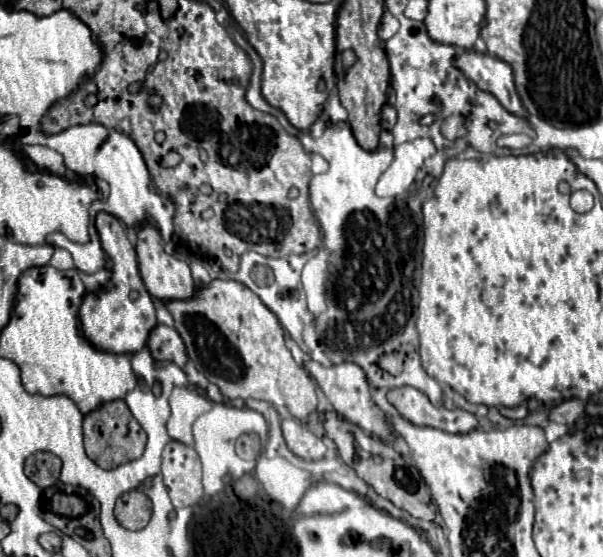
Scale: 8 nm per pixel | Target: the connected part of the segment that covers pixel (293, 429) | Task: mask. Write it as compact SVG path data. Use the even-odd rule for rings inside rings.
M285 419L283 421L283 437L287 447L301 459L317 461L325 457L325 443L321 437L317 437L311 429L301 425L297 419Z

